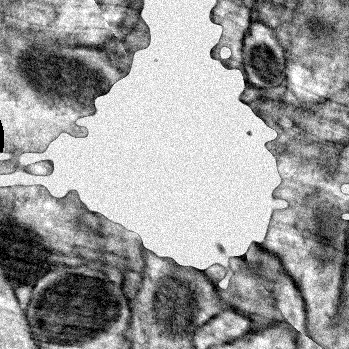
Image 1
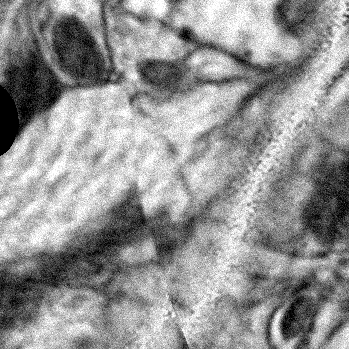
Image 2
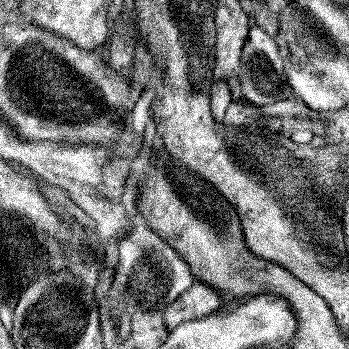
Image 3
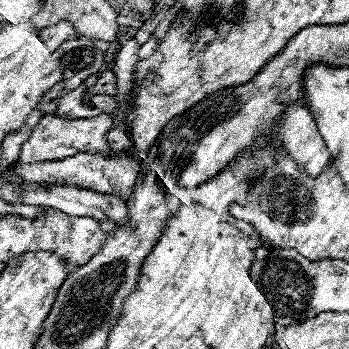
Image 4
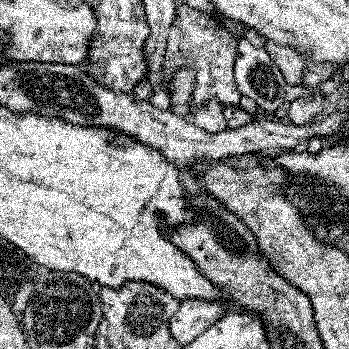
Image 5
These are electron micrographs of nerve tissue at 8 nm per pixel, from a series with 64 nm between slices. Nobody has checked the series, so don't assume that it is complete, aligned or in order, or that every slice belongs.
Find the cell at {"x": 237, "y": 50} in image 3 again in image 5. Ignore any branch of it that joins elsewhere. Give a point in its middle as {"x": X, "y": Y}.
{"x": 199, "y": 41}

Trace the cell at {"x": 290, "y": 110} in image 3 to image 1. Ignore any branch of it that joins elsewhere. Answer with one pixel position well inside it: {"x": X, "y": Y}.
{"x": 289, "y": 99}

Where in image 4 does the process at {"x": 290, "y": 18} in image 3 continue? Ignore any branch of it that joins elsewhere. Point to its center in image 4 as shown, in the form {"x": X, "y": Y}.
{"x": 90, "y": 14}

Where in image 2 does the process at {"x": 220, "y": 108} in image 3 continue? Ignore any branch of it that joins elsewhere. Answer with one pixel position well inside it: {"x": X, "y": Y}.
{"x": 235, "y": 286}

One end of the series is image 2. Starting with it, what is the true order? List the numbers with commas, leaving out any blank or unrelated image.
2, 5, 4, 1, 3

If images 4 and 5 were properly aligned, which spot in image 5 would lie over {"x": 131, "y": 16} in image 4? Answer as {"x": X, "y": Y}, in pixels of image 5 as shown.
{"x": 321, "y": 129}

